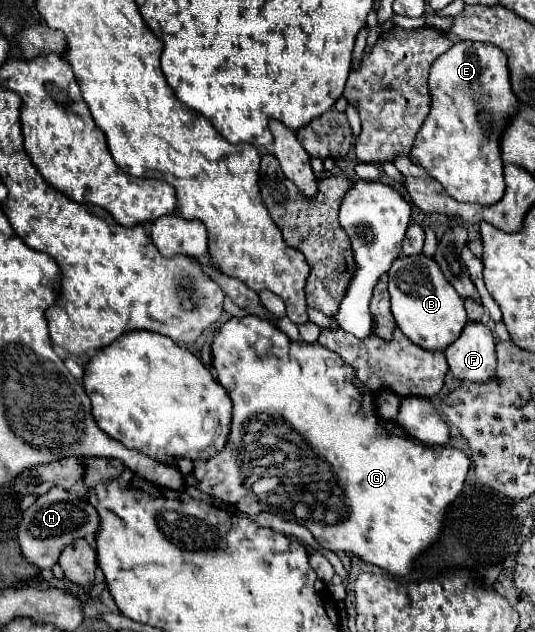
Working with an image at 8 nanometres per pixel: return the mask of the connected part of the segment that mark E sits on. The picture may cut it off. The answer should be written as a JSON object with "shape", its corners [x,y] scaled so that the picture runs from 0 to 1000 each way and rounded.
{"shape":[[[854,65],[839,81],[813,93],[802,119],[806,138],[806,176],[779,210],[776,229],[768,236],[768,255],[794,264],[809,283],[817,283],[836,309],[850,318],[892,321],[892,324],[925,324],[944,302],[940,290],[940,258],[933,248],[933,210],[940,207],[940,185],[959,182],[966,153],[951,134],[948,90],[933,74],[895,65]]]}

